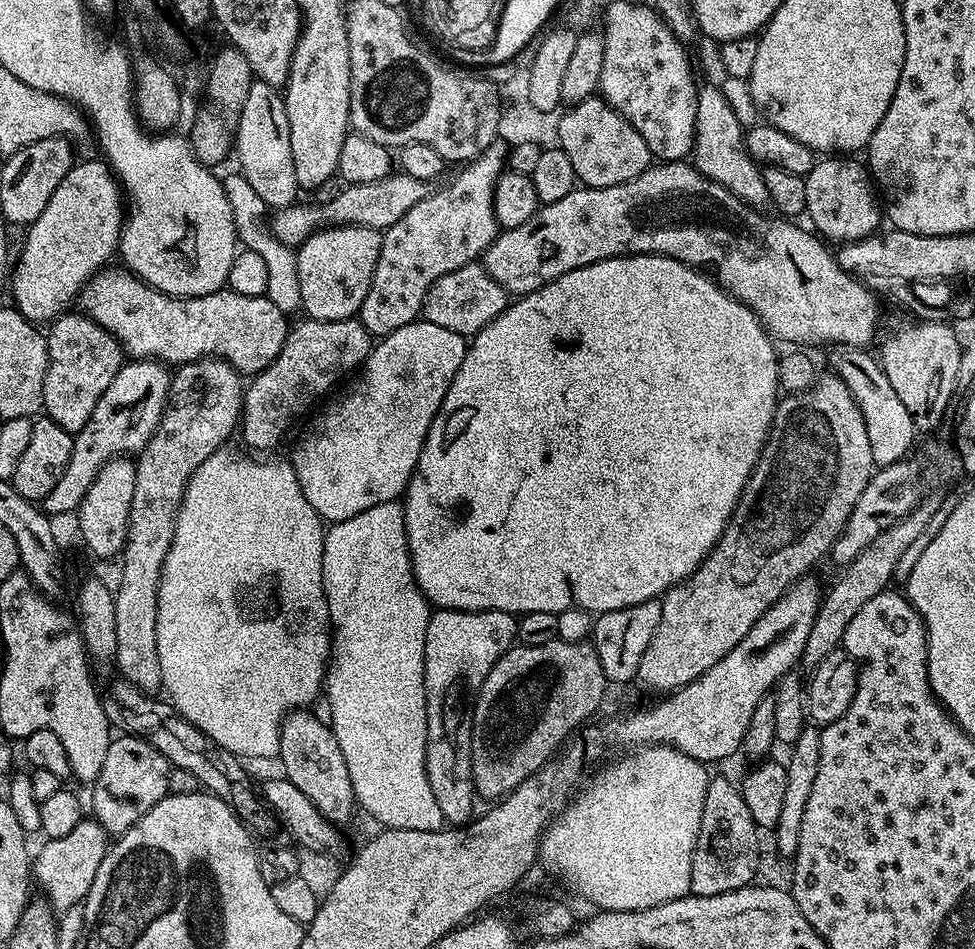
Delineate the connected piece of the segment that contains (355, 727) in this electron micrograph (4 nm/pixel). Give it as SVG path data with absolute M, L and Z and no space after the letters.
M400 500L382 502L378 506L370 506L370 510L362 510L362 514L354 514L354 518L346 518L333 523L324 533L324 549L322 550L322 582L324 597L328 599L328 619L330 621L330 659L326 665L326 696L328 692L328 712L332 715L330 727L338 738L338 746L342 750L342 758L346 758L346 770L350 770L350 782L354 786L357 805L365 808L384 828L401 828L402 830L426 830L438 832L445 827L442 806L434 799L434 790L430 790L430 782L426 772L426 694L424 693L424 651L426 650L426 626L430 615L430 605L416 585L412 573L412 555L408 553L408 539L404 529L404 506Z

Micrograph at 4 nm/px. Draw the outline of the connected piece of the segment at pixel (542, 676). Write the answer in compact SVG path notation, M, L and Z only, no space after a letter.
M557 638L542 642L542 646L517 643L503 652L474 697L472 781L477 797L484 799L485 796L488 802L499 801L514 791L523 780L543 768L561 751L562 745L577 729L587 725L595 717L592 715L599 710L600 703L604 700L604 691L609 691L609 688L595 647L584 640L566 641Z

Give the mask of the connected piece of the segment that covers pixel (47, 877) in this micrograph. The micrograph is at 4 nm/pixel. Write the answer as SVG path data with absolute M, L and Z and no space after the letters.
M85 818L57 840L45 839L40 853L35 853L30 864L30 872L38 883L44 887L43 899L52 905L53 913L59 914L70 910L70 906L81 903L88 897L90 886L94 886L94 874L98 874L98 866L102 866L104 853L110 847L110 839L104 833L105 825L95 818Z

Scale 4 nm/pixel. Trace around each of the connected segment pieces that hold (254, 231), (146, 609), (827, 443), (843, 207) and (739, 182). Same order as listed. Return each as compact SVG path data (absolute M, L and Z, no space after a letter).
M233 172L221 179L223 189L226 190L227 201L230 202L231 213L234 214L235 230L239 243L256 254L260 254L265 261L266 270L269 271L269 281L265 296L272 301L278 310L285 314L297 311L301 304L301 283L298 282L297 256L291 248L278 242L266 227L266 213L268 207L262 198L251 188L250 182L239 172Z
M204 357L196 360L194 363L179 365L172 375L170 390L168 391L167 404L163 410L163 416L159 420L155 432L150 438L150 442L138 454L135 461L136 477L134 478L134 498L130 502L130 518L128 519L128 537L124 543L124 550L120 564L120 581L114 584L116 597L114 598L114 615L115 615L115 634L118 634L118 646L116 647L115 667L120 667L119 675L123 679L130 681L138 690L156 694L162 688L162 662L158 662L158 606L160 605L160 575L162 574L162 566L166 562L166 554L172 545L174 538L174 530L176 529L176 515L180 509L180 503L184 497L184 491L188 485L188 480L194 474L194 470L198 470L198 466L202 466L202 462L206 462L206 458L210 458L210 454L214 454L219 448L225 447L229 443L228 438L232 432L235 433L239 420L243 413L244 403L244 382L241 373L236 371L231 363L222 360L220 357Z
M836 374L829 375L821 375L805 392L785 395L777 403L768 440L720 541L688 579L669 588L660 600L662 622L658 622L658 630L654 630L654 638L650 638L650 646L646 646L636 671L636 680L642 687L660 692L656 694L671 694L706 674L714 662L726 658L750 634L750 626L782 598L790 585L809 575L812 567L831 553L833 542L844 531L862 490L870 482L874 465L860 406L846 382Z
M824 158L817 161L806 182L806 216L811 219L813 229L827 241L848 243L873 235L880 220L882 210L871 173L854 158Z
M708 84L697 91L698 118L696 119L696 137L692 143L690 153L691 163L706 178L726 186L730 194L734 194L744 204L751 204L753 208L760 210L769 203L766 194L766 182L761 165L749 156L744 149L744 134L746 128L740 124L738 117L726 98L723 90L716 84Z

